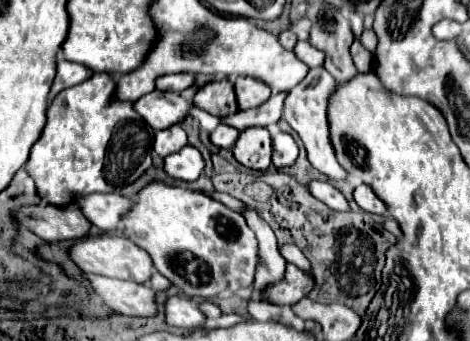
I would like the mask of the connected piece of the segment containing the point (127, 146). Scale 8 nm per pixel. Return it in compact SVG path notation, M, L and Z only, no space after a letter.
M93 73L87 81L61 91L47 107L47 123L41 137L31 147L27 171L37 185L37 193L45 195L47 203L63 207L71 203L73 195L115 193L143 175L151 167L151 139L151 127L135 111L133 103L115 99L113 77L109 73Z

